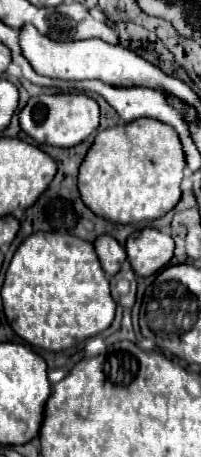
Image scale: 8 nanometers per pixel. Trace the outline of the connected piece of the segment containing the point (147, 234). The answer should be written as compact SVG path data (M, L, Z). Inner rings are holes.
M146 227L128 237L126 253L136 275L148 277L170 263L174 255L174 241L170 235L164 235L154 227Z

